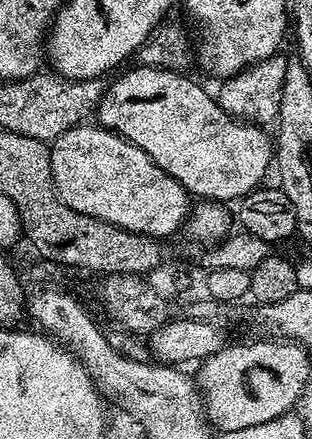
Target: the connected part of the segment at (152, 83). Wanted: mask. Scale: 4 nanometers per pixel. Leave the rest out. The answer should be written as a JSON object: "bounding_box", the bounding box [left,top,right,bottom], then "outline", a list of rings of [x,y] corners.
{"bounding_box":[95,65,275,203],"outline":[[[141,65],[129,69],[114,85],[106,88],[95,106],[101,128],[125,137],[135,147],[147,151],[149,158],[167,175],[171,175],[194,198],[218,203],[233,203],[246,197],[262,184],[265,172],[275,161],[275,145],[260,125],[242,123],[229,117],[217,106],[217,98],[189,77],[171,69]]]}

